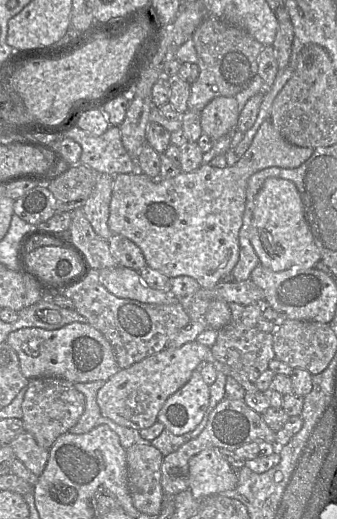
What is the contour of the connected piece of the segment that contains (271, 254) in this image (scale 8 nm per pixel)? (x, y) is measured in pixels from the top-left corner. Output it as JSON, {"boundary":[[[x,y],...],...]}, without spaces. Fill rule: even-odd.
{"boundary":[[[268,178],[255,199],[251,224],[251,243],[260,264],[281,272],[291,267],[314,268],[321,256],[304,215],[295,184],[286,179]]]}

